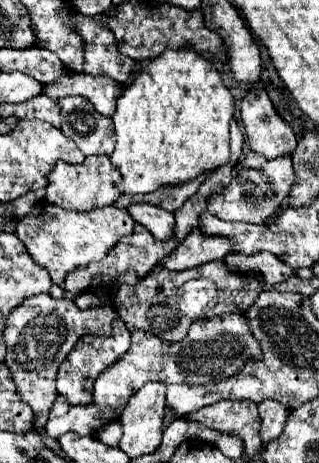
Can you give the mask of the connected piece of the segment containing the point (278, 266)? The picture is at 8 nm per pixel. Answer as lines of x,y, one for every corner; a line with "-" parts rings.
257,253
255,257
231,257
231,255
227,255
225,257
227,267
231,267
231,261
235,261
235,265
247,265
247,269
251,265
259,265
259,269
263,269
265,281
269,285
281,283
281,281
297,275
295,269
291,269
289,265
283,265
277,257
271,257
271,253

